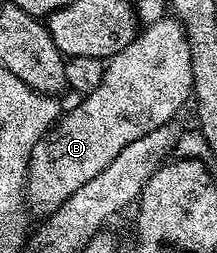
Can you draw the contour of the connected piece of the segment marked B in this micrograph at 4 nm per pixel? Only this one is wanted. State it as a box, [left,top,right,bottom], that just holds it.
[25,16,193,216]

